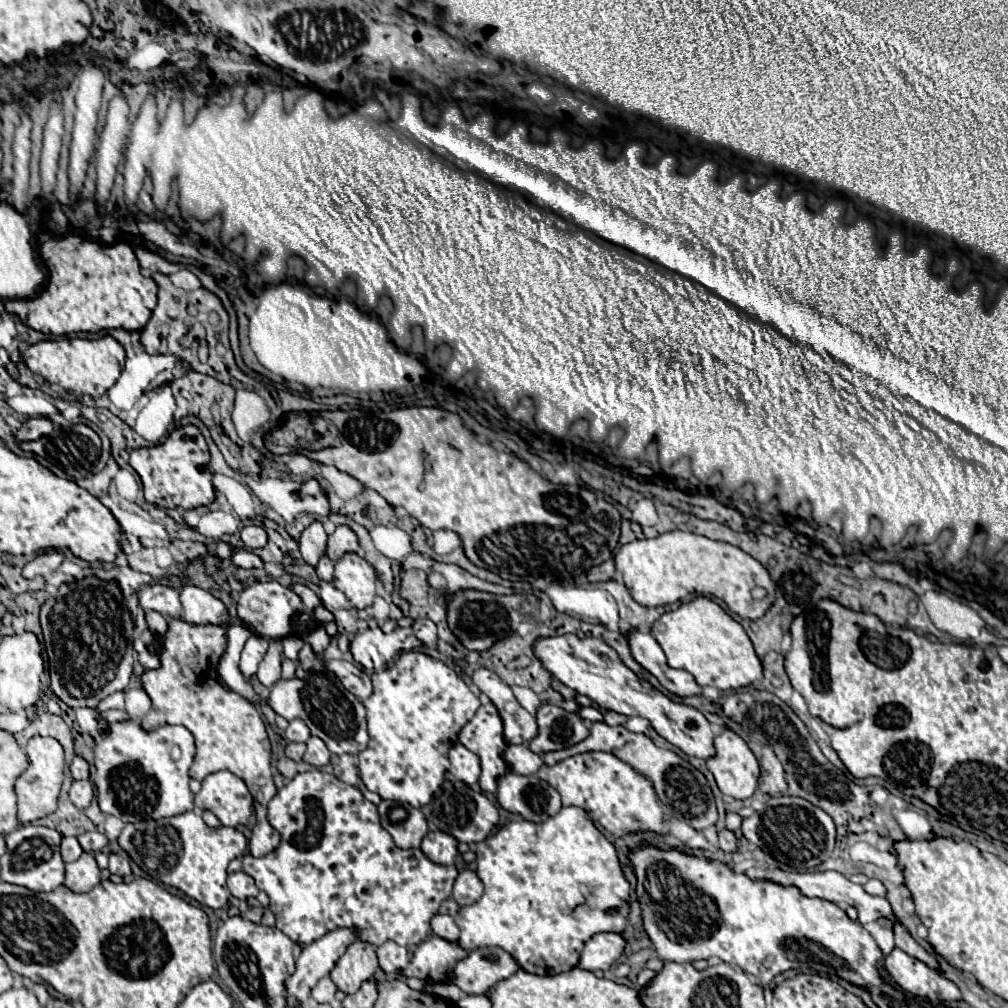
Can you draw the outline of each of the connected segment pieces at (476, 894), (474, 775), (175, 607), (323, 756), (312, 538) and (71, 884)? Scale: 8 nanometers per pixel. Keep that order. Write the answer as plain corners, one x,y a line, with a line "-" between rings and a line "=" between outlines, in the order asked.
471,868
461,870
453,884
453,900
459,906
469,906
475,904
481,896
483,896
483,882
479,880
477,872
=
455,744
449,752
451,768
449,772
456,780
463,780
465,784
475,784
479,780
481,768
479,768
479,756
475,756
471,750
467,750
463,744
=
147,584
137,590
139,602
145,612
155,610
161,614
169,614
173,618
181,616
181,602
177,590
163,584
=
311,736
309,740
307,740
307,750
305,750
305,754
303,754
303,760
307,762
307,764
313,764
313,766
325,766
325,764
329,764
329,756
331,756
331,752
327,750
327,746
325,746
325,742
321,740
321,738
317,738
317,736
=
315,520
301,532
301,538
299,538
299,550
303,560
315,566
317,560
323,556
325,546
327,546
327,534
323,530
323,524
=
83,852
79,860
65,864
65,886
73,892
89,892
99,880
99,866
93,854

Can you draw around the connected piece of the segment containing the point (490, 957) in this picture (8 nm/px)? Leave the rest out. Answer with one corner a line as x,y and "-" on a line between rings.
477,948
471,950
455,966
455,984
467,994
487,994
495,982
509,978
519,970
519,964
503,948

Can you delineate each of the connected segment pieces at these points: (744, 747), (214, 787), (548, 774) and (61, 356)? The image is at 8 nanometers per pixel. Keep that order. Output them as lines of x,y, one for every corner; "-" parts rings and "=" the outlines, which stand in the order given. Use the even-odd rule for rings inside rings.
723,728
723,732
715,736
715,756
705,762
723,794
747,800
755,792
759,762
749,744
733,730
=
229,770
209,774
203,780
201,792
195,796
195,806
211,810
223,826
243,826
253,814
253,796
245,782
=
587,752
565,758
555,766
543,764
539,768
539,778
547,780
561,794
563,806
583,808
593,822
601,824
615,836
637,830
667,832
667,824
663,822
663,808
657,802
651,782
613,754
=
103,336
99,340
81,340
62,337
58,340
43,340
29,346
23,352
23,360
33,374
45,376
47,382
59,382
65,390
75,394
91,394
95,398
103,396
119,378
125,364
125,350
113,336

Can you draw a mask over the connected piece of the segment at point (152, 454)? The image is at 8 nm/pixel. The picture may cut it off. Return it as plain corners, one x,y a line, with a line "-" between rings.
193,424
175,428
163,444
151,448
135,448
131,452
129,464
139,474
145,490
147,502
159,508
183,508
191,510
197,506
207,506
215,498
215,488
211,484
211,472
207,470
209,464
209,450
201,430

